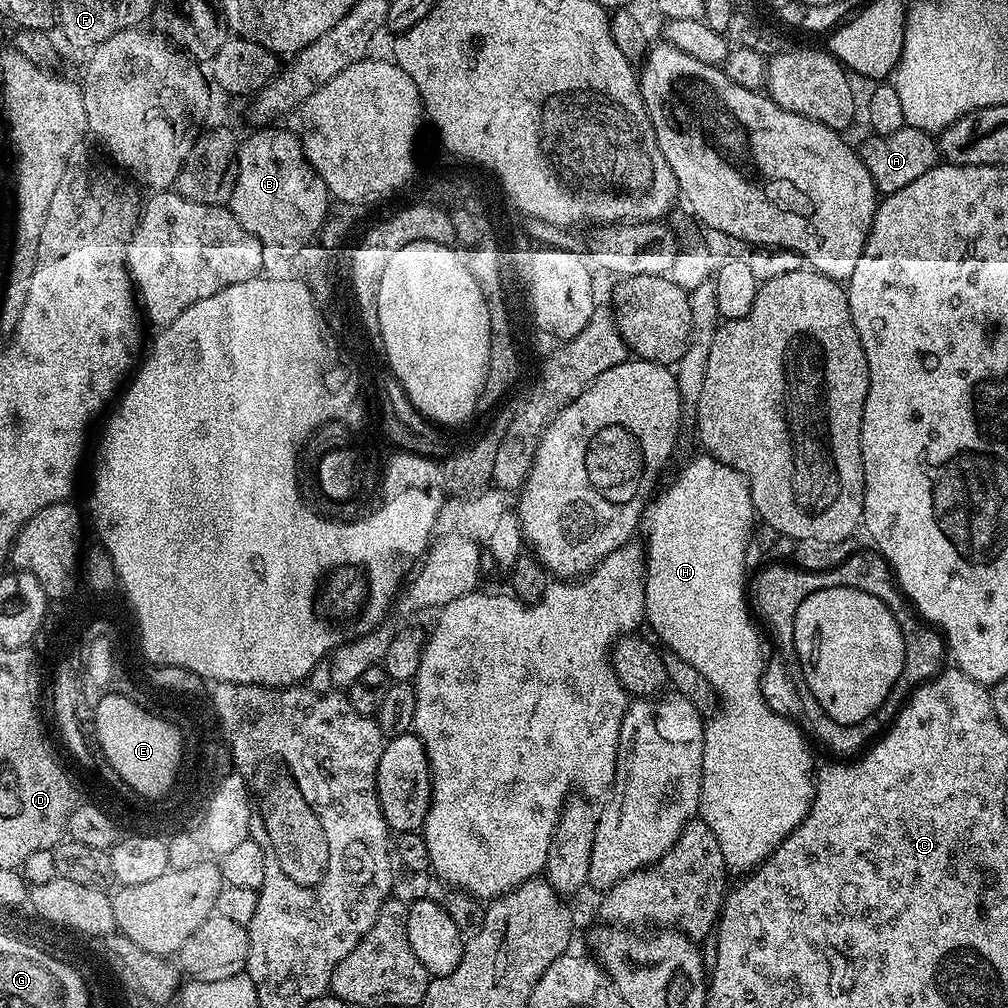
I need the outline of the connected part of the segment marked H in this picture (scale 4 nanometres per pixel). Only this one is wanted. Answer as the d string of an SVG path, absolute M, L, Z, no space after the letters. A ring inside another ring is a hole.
M700 454L658 496L646 509L646 524L649 524L644 574L646 624L656 631L655 639L661 645L664 643L667 651L680 656L698 670L715 693L715 699L720 699L720 709L713 714L712 721L709 719L704 725L699 819L704 821L715 839L720 836L781 836L785 840L804 821L812 805L814 756L811 751L800 752L800 744L806 739L804 733L792 721L770 708L760 692L760 678L766 671L766 652L760 649L757 625L750 615L750 604L746 599L746 576L744 580L744 551L749 551L750 533L754 528L751 489L736 469L712 456ZM786 738L790 752L762 750L764 746L770 746L770 742L780 744L786 742Z

